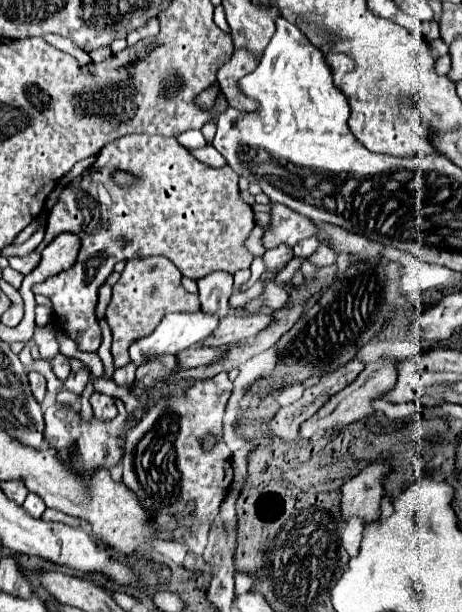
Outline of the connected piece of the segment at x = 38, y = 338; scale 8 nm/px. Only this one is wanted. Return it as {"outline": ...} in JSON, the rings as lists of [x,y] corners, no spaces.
{"outline":[[[36,328],[33,338],[33,342],[37,344],[38,350],[42,357],[45,359],[49,359],[49,357],[53,357],[57,351],[59,351],[59,343],[57,343],[57,339],[55,339],[54,330],[44,328]]]}

